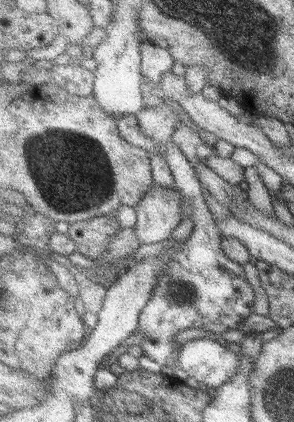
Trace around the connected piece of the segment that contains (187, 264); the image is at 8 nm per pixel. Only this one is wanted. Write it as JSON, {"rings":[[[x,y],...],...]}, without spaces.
{"rings":[[[172,141],[166,143],[164,158],[173,175],[175,188],[191,208],[194,229],[184,240],[181,251],[169,264],[165,275],[159,276],[151,300],[142,311],[139,330],[147,337],[141,346],[144,355],[161,366],[174,367],[181,349],[181,345],[174,341],[177,332],[184,328],[202,328],[212,333],[236,328],[252,314],[254,290],[246,280],[242,265],[226,256],[222,246],[224,236],[204,200],[203,184],[195,165],[188,162]]]}

